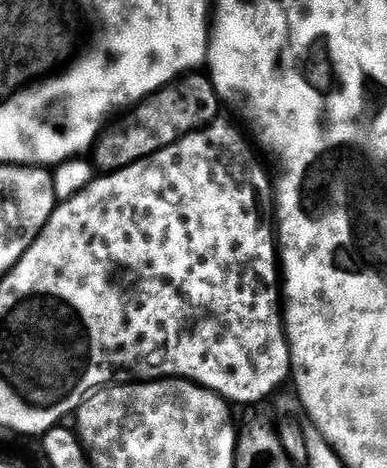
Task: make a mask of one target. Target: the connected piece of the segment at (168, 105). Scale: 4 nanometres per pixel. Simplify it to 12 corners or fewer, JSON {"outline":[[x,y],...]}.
{"outline":[[184,75],[134,106],[93,147],[109,174],[220,116],[210,76]]}

